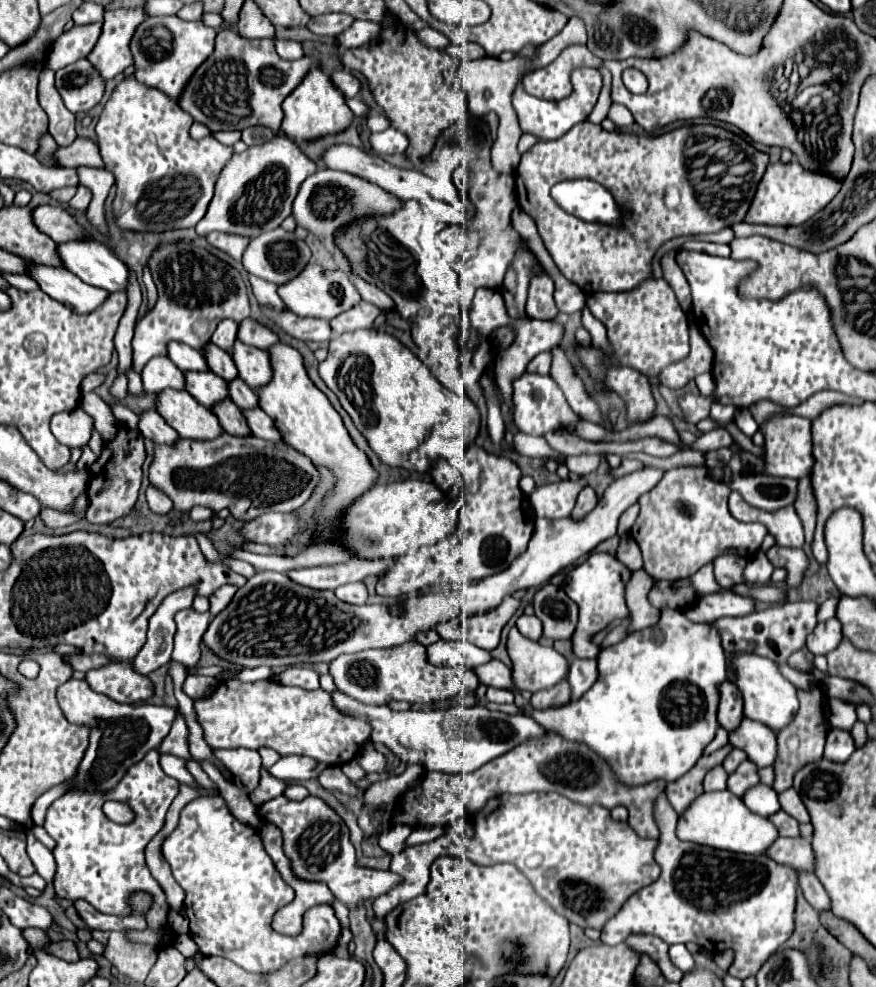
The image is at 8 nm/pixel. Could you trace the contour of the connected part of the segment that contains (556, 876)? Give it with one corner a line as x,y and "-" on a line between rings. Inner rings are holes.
530,792
522,796
502,794
496,798
490,798
486,804
488,804
486,808
474,814
472,838
466,838
456,832
448,832
432,842
412,846
402,850
400,854
394,854
390,870
402,876
402,884
390,890
388,894
378,896
372,902
374,914
386,916
398,904
404,904
406,900
412,900
418,894
422,894
428,884
428,868
432,860
444,854
466,858
480,866
494,866
500,862
514,864
532,882
538,896
542,896
560,916
564,916
570,924
576,924
580,928
596,928
596,930
602,930
604,924
612,916
616,916
616,912
634,892
638,892
642,886
652,884
660,876
660,866
654,860
654,848
658,846
658,840
640,838
630,828
628,822
614,820
610,816
610,810
604,806
582,806
582,804
570,802
566,796
558,792

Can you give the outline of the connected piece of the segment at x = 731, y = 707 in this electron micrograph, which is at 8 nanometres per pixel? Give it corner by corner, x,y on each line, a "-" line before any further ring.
724,682
720,684
720,706
718,706
718,722
728,732
736,730
744,718
744,700
738,692
736,684

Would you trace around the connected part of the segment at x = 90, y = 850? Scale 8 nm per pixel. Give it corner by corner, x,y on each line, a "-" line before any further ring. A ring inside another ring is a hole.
150,750
142,762
130,766
126,776
114,788
110,788
110,792
70,790
62,798
54,800
44,822
46,832
56,840
56,848
52,850
58,864
56,878
86,884
86,898
90,900
110,900
110,896
116,896
114,900
126,900
126,894
134,890
146,890
154,896
154,906
150,914
146,914
148,928
124,932
130,942
150,944
154,948
172,946
176,934
168,924
166,894
152,878
144,862
144,848
164,826
166,812
176,798
178,788
180,784
166,776
160,768
158,752
-
106,800
126,802
134,810
136,818
130,824
114,824
102,812
102,804

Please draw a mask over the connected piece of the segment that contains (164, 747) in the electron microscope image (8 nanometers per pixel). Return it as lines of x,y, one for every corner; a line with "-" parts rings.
178,714
174,720
174,726
170,730
170,734
162,740
160,744
160,752
170,752
176,756
182,756
186,760
190,760
190,752
188,752
188,726
184,722
184,716

